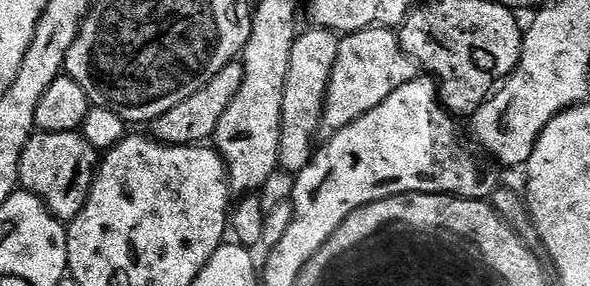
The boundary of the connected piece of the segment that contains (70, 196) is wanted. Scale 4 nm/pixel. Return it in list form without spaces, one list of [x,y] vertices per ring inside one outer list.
[[[74,130],[36,132],[21,152],[19,186],[37,195],[60,222],[70,224],[81,212],[81,208],[85,208],[96,169],[97,152],[89,140],[83,138],[82,133]]]

